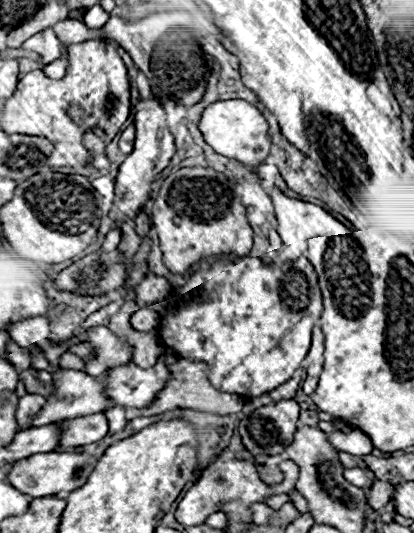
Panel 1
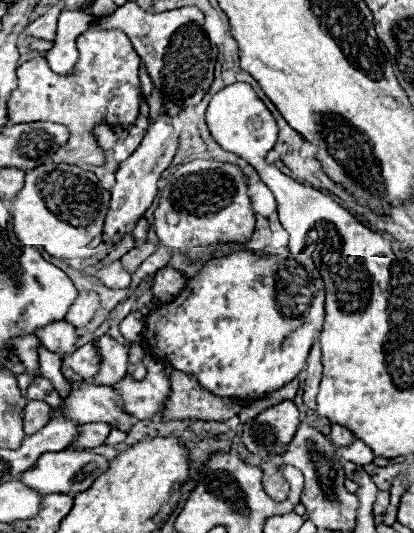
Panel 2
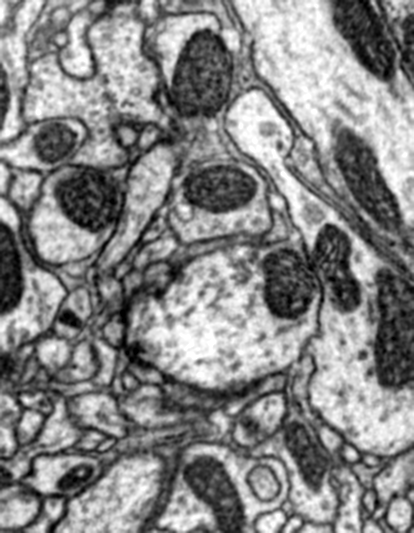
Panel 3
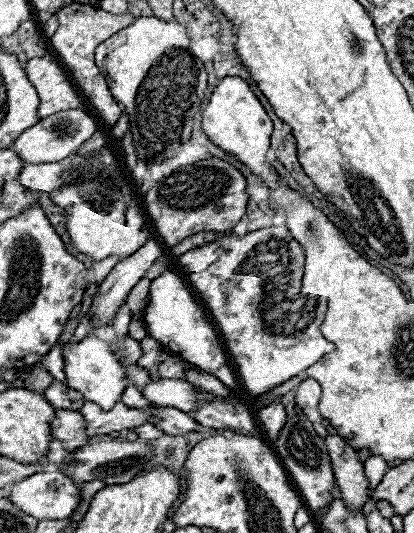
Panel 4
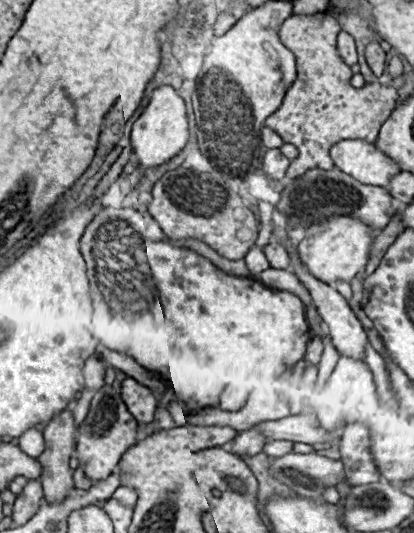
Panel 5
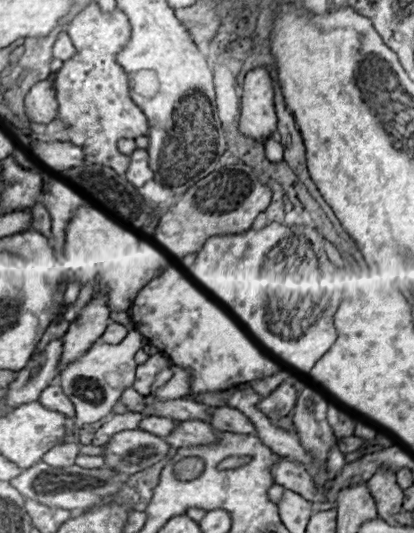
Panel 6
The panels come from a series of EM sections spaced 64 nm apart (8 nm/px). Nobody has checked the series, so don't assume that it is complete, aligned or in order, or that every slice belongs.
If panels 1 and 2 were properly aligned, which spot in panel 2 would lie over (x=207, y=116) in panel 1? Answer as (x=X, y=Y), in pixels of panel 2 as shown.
(x=209, y=108)

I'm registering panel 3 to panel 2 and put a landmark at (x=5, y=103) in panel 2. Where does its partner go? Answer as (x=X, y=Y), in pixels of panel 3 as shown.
(x=14, y=101)

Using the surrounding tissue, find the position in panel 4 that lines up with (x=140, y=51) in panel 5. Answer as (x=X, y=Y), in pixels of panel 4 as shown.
(x=261, y=37)

